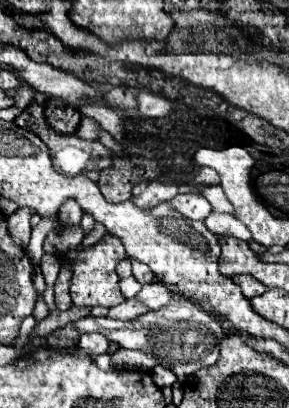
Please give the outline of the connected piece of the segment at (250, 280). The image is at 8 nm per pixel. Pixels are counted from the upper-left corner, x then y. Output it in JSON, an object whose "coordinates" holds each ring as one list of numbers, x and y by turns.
{"coordinates":[[236,275,236,277,232,277,232,281,242,289,242,293,244,293,248,299,252,299,252,297,262,295,262,293,268,291,266,285,262,285,258,279,254,279,254,277,250,277,250,275]]}

